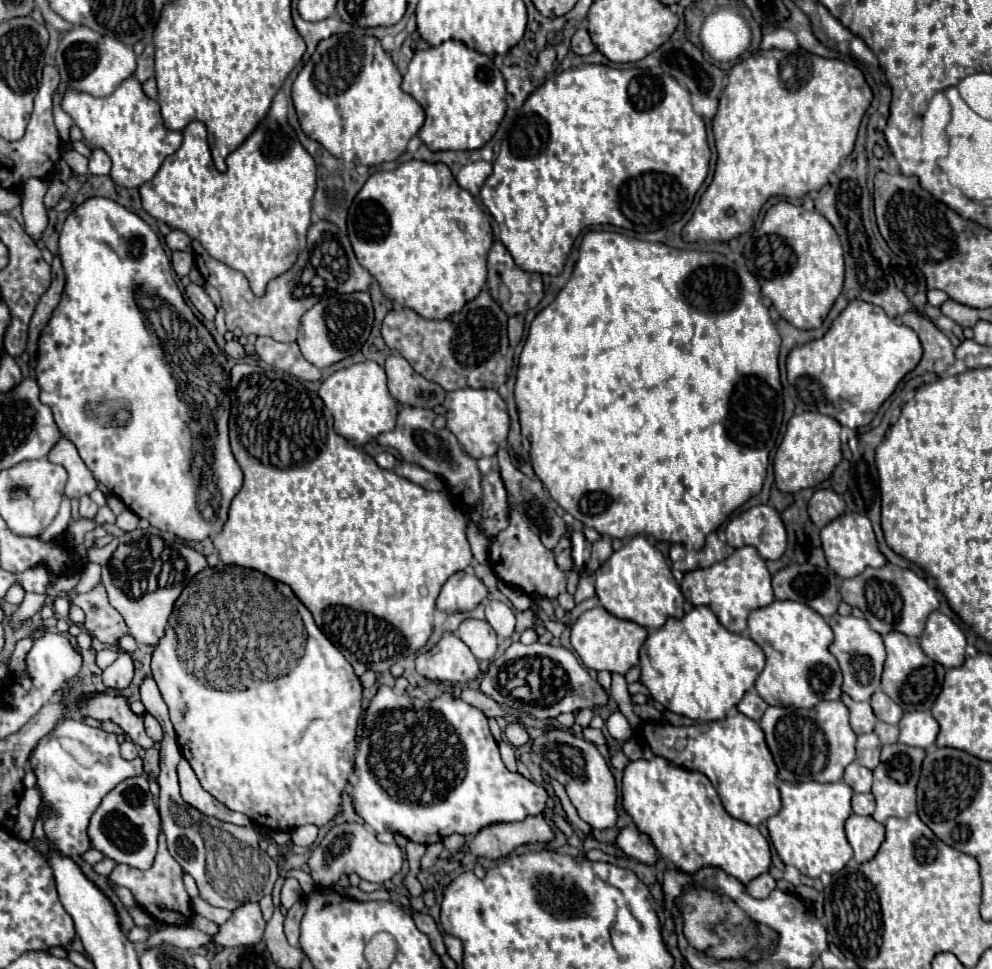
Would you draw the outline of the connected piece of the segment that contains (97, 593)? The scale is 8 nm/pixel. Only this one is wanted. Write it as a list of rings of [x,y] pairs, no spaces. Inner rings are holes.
[[[98,584],[92,592],[78,593],[74,597],[74,604],[80,606],[86,614],[84,628],[104,644],[118,644],[118,638],[128,634],[126,622],[122,616],[110,606],[106,590]]]

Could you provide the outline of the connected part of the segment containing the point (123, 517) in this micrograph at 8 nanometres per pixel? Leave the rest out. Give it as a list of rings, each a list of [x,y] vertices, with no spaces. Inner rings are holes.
[[[124,510],[118,518],[116,518],[116,526],[124,532],[130,532],[130,530],[136,530],[138,528],[138,516],[132,512],[132,510]]]

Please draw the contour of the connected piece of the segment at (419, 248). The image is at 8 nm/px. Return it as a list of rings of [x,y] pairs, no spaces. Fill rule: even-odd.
[[[408,160],[392,172],[374,172],[348,210],[348,236],[358,262],[378,280],[384,294],[430,320],[442,320],[474,300],[486,282],[492,228],[476,198],[458,186],[442,162]]]

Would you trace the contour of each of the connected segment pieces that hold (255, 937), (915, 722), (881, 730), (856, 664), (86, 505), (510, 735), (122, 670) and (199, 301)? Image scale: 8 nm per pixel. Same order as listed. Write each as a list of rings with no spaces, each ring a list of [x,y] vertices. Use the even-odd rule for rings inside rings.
[[[248,902],[234,910],[234,916],[220,926],[218,936],[212,940],[224,948],[234,946],[252,946],[254,942],[260,942],[264,936],[264,918],[260,914],[258,904]]]
[[[906,712],[900,720],[900,742],[916,748],[928,748],[936,742],[938,722],[930,712]]]
[[[878,722],[874,728],[874,734],[878,734],[882,744],[896,744],[898,742],[898,726],[890,726],[886,722]]]
[[[834,614],[828,618],[828,624],[834,632],[834,642],[830,646],[830,652],[836,656],[840,670],[844,674],[842,692],[846,692],[854,700],[870,700],[870,696],[880,688],[880,674],[886,660],[882,636],[874,632],[864,618],[856,616]]]
[[[82,496],[82,498],[80,498],[80,514],[82,514],[84,518],[94,518],[96,512],[98,512],[98,506],[96,506],[88,496]]]
[[[508,724],[506,726],[506,740],[512,744],[512,746],[522,746],[528,742],[528,732],[524,730],[524,726],[520,724]]]
[[[128,654],[118,656],[118,660],[114,664],[110,664],[104,672],[102,672],[102,682],[106,688],[112,690],[124,690],[130,686],[134,676],[134,666],[132,666],[132,658]]]
[[[190,282],[190,284],[186,286],[186,294],[188,294],[190,302],[198,308],[198,312],[200,312],[206,320],[214,320],[214,316],[216,316],[216,306],[212,304],[212,300],[210,300],[210,296],[206,294],[204,286],[198,286],[198,284]]]

